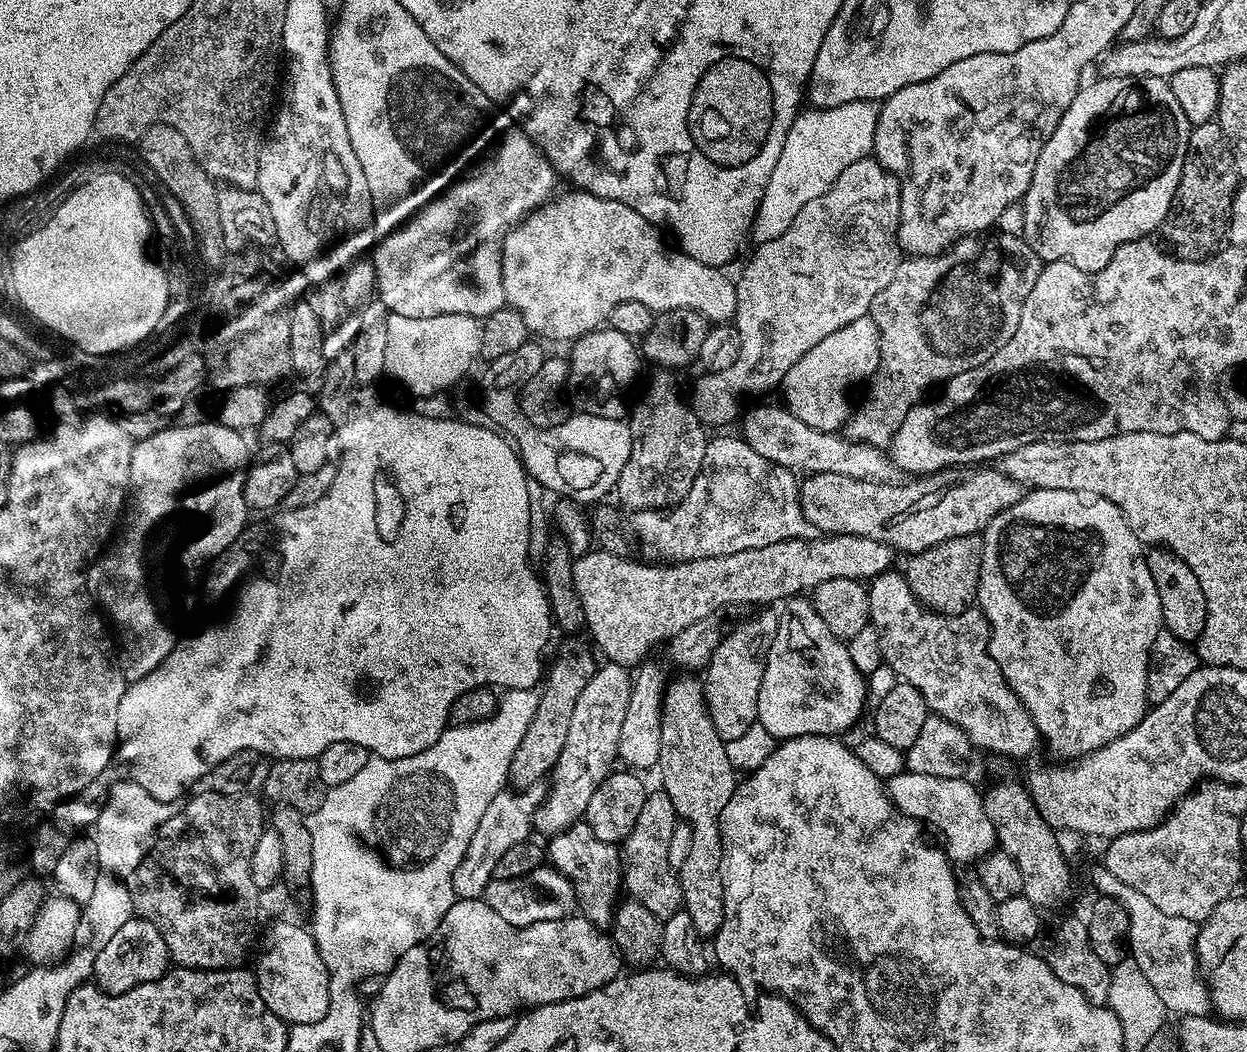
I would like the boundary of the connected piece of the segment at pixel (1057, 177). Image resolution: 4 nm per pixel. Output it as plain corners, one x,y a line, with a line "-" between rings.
1110,77
1097,79
1097,84
1081,87
1076,93
1074,102
1066,110
1066,114
1058,122
1054,134
1044,143
1038,162
1034,166
1034,174
1030,186
1026,190
1022,201
1024,210
1023,240
1040,255
1041,261
1065,260
1083,272
1097,272
1110,262
1112,255
1126,242
1151,237
1152,231
1168,216
1168,211
1173,210
1174,201
1177,199
1179,180
1182,178
1183,160
1186,158
1187,142
1191,136
1194,125
1187,120
1179,106
1178,98
1174,96
1169,81
1162,77

